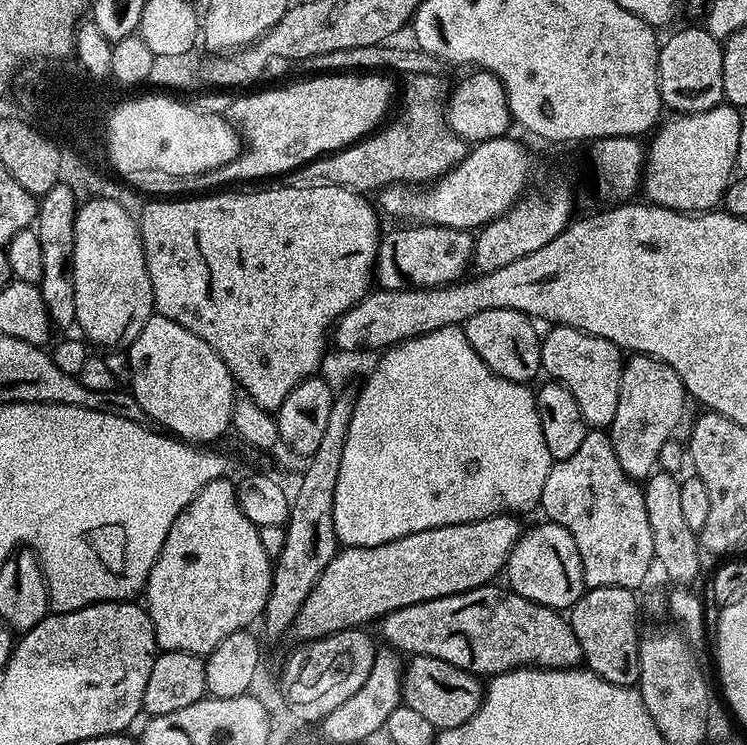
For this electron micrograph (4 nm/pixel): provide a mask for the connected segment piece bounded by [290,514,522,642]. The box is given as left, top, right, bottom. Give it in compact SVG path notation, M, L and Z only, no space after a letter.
M512 514L481 516L480 519L465 524L451 524L412 532L409 536L391 540L382 546L341 547L336 557L326 566L326 570L322 570L314 590L310 590L306 602L300 607L290 629L291 635L296 635L297 641L300 642L320 640L347 628L368 626L371 620L379 621L394 610L402 610L418 602L474 590L483 584L493 583L497 579L495 576L505 571L510 554L520 540L522 525L514 517Z

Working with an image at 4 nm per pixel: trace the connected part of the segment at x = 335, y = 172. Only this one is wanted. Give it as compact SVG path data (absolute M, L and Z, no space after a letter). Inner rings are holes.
M410 73L405 75L402 80L404 81L404 88L402 84L402 91L398 96L398 108L401 108L401 112L398 113L399 111L397 111L395 113L395 116L397 115L396 120L394 116L394 118L389 119L383 127L373 132L372 135L365 136L363 140L356 141L356 143L350 145L350 147L342 149L341 152L333 152L327 156L320 157L318 160L311 160L308 164L303 164L303 166L298 169L298 177L300 176L300 180L298 180L299 187L313 188L319 184L341 184L343 188L350 188L353 192L372 194L379 189L387 188L390 184L411 184L413 186L420 186L425 182L439 180L441 176L448 173L458 162L462 162L462 158L467 154L469 149L469 145L461 140L460 137L454 135L452 129L448 127L446 119L446 84L444 88L444 78L443 75L434 73Z

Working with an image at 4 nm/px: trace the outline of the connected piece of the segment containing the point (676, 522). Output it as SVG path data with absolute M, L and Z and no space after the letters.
M653 471L643 481L644 497L646 498L646 514L650 517L650 534L654 534L655 563L664 567L664 572L676 586L688 586L700 572L700 556L702 549L698 533L690 530L682 510L680 480L671 472Z

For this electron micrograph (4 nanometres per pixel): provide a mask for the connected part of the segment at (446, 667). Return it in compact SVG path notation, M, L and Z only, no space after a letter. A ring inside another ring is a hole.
M412 656L409 661L403 665L400 678L403 703L408 704L410 710L423 714L433 729L457 728L478 711L484 701L485 685L471 672L450 666L450 662L442 662L442 658L433 656Z

